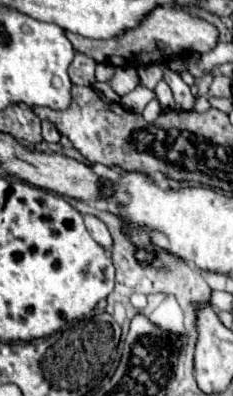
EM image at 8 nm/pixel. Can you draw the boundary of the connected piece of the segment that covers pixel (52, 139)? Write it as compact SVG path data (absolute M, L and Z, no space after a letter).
M43 119L43 139L47 143L59 143L59 139L61 139L59 129L55 129L55 125L51 125L51 121L47 121L47 119Z

